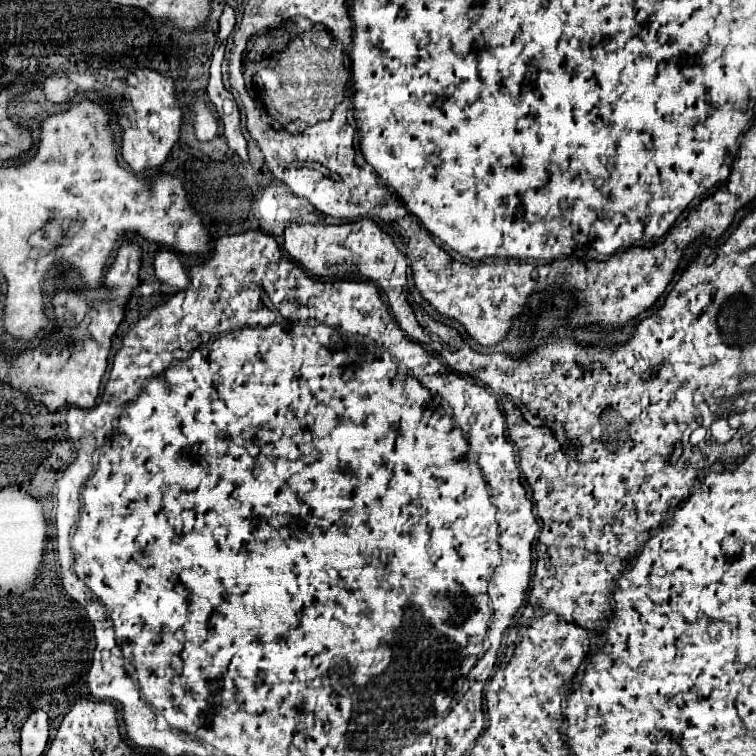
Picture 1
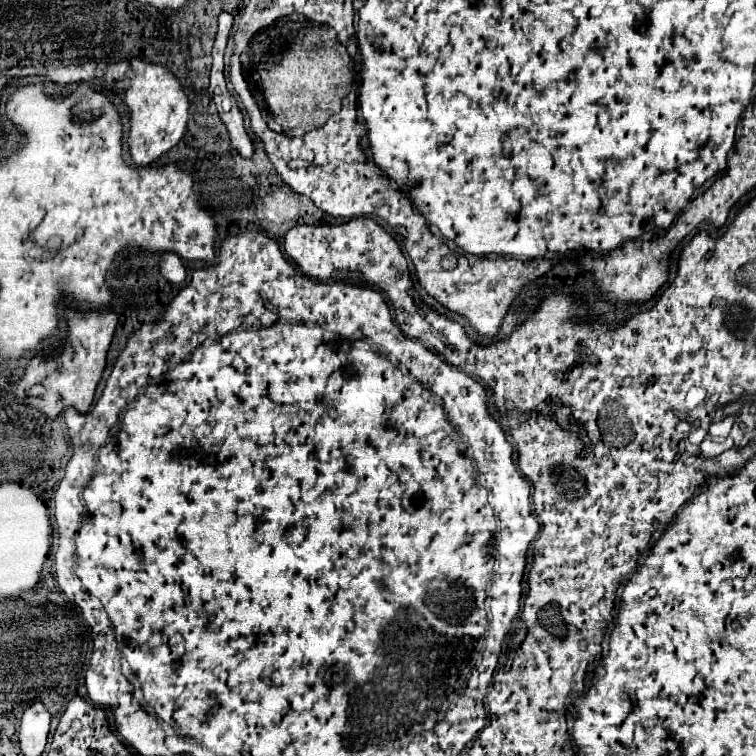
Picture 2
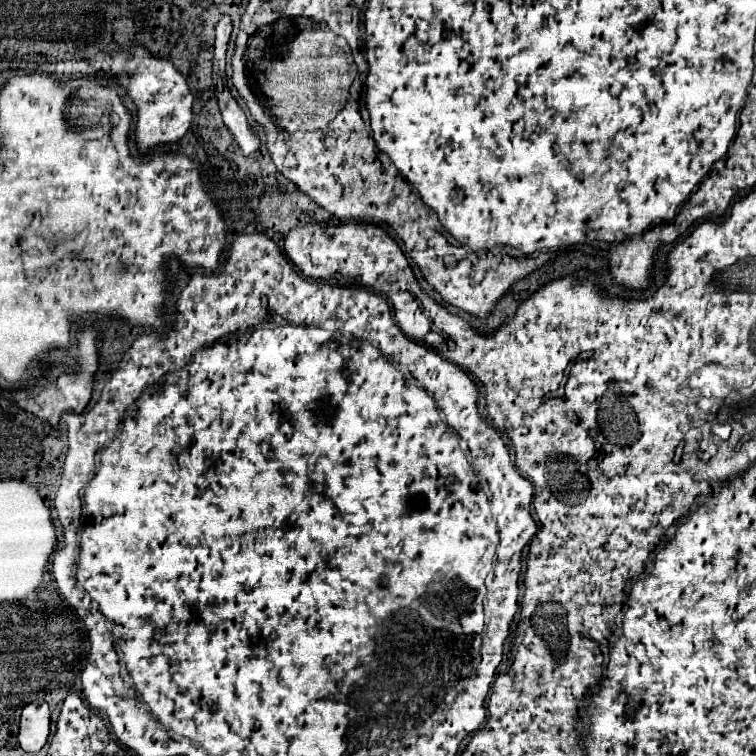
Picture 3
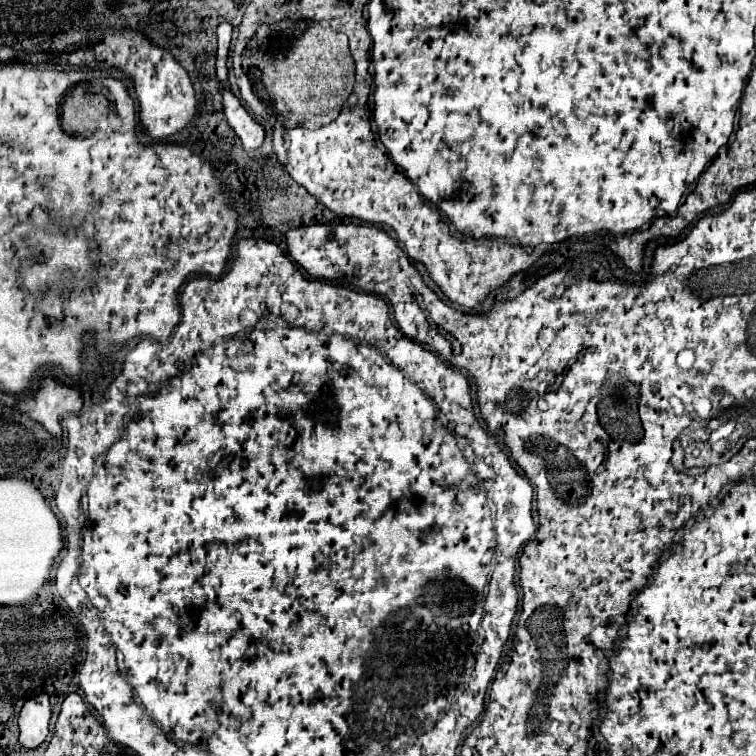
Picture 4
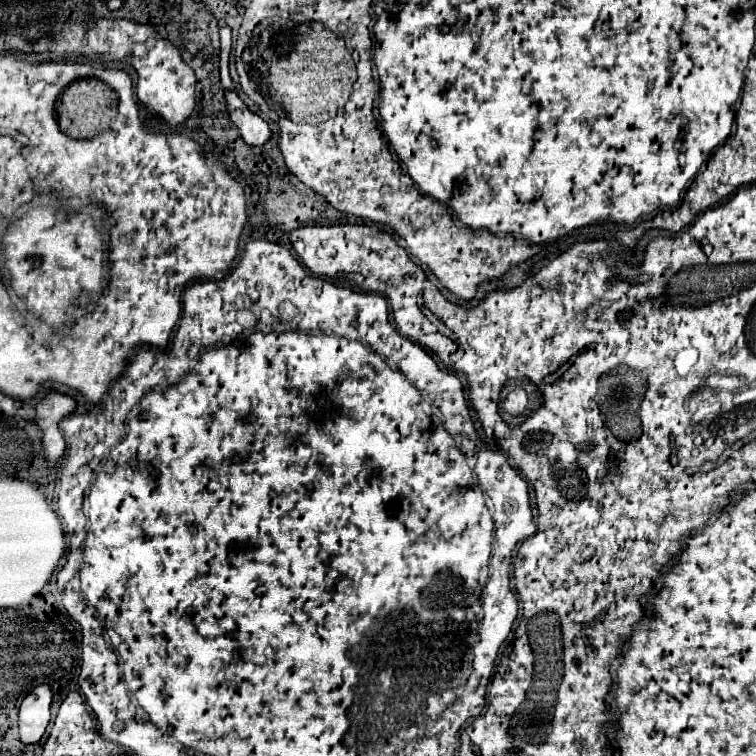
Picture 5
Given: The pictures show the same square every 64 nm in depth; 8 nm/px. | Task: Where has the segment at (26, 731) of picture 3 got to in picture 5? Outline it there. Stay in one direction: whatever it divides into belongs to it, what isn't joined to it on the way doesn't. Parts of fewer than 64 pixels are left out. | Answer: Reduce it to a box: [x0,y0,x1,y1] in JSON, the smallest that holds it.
[20,686,52,744]

